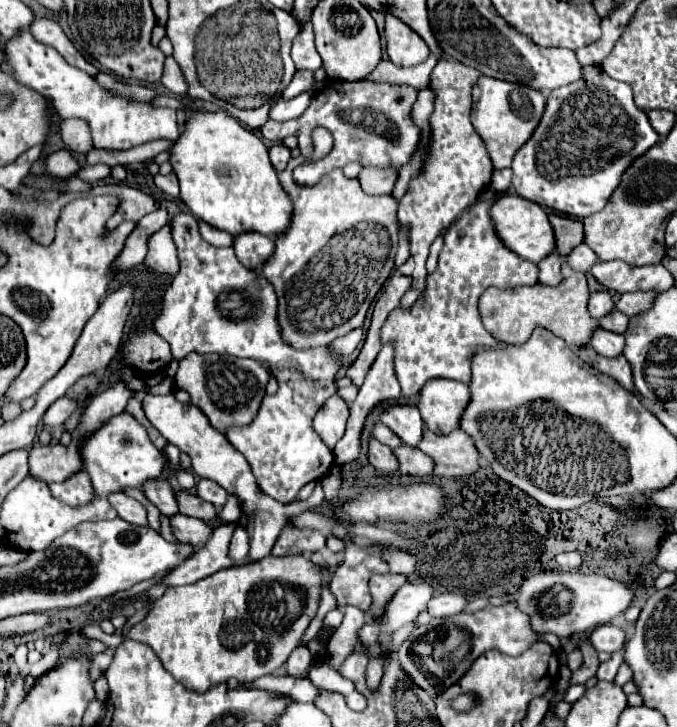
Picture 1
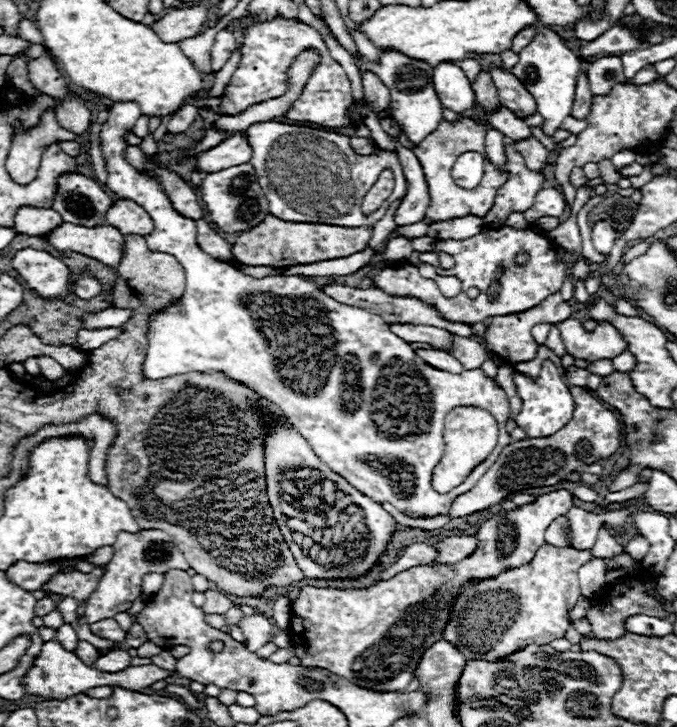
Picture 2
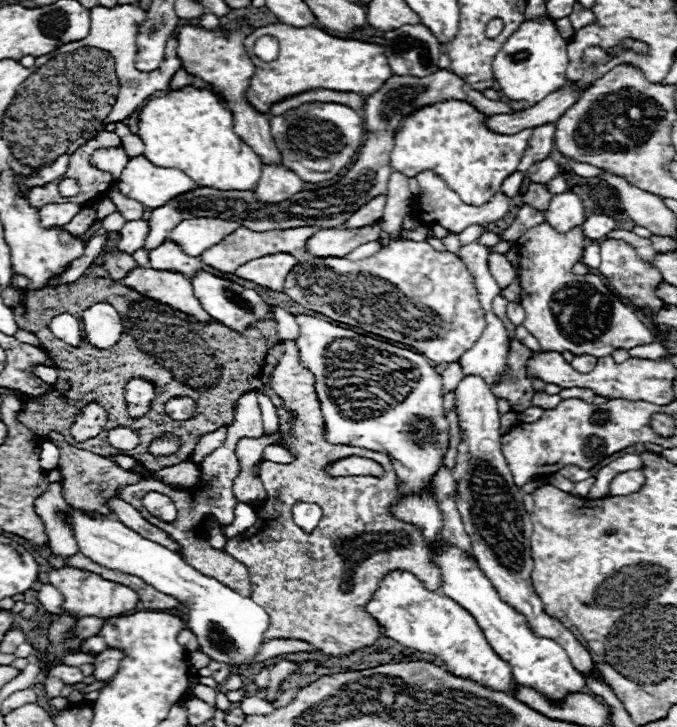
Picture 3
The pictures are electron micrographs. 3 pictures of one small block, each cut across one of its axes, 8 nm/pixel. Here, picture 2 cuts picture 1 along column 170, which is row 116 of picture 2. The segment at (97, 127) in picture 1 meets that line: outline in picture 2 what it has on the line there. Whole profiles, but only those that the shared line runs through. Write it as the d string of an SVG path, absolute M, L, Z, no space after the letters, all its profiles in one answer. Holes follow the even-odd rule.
M114 104L114 106L110 108L108 122L102 124L100 142L102 142L102 152L104 152L104 158L106 158L106 164L108 164L108 166L106 166L106 168L108 168L108 182L106 182L106 186L108 186L118 198L132 200L132 202L136 202L138 206L142 206L142 208L150 214L150 218L154 220L154 226L156 226L156 228L154 228L154 232L152 232L150 236L146 236L148 248L150 248L152 252L174 254L174 258L184 266L184 272L186 272L186 290L184 290L182 300L180 300L174 308L170 308L168 312L150 318L148 350L146 350L146 360L144 360L144 376L150 378L150 380L156 380L156 378L166 378L166 376L172 376L172 374L186 374L186 372L196 372L196 370L200 370L200 372L210 372L210 370L226 372L230 378L234 378L234 380L246 384L248 388L252 388L252 390L258 392L260 396L264 396L264 398L272 400L274 404L278 404L278 406L282 408L284 416L288 418L288 422L290 422L290 424L298 430L298 434L300 434L302 438L306 438L306 442L314 448L316 456L318 456L330 470L334 470L336 474L340 474L350 486L354 486L356 490L360 490L362 494L366 494L366 496L372 498L374 502L378 502L378 504L390 502L390 504L396 506L400 512L404 512L404 514L408 514L408 516L414 516L414 518L450 514L450 504L454 502L454 498L460 496L462 492L468 492L470 488L474 488L474 484L476 484L476 482L486 474L486 470L494 464L494 460L498 458L500 450L502 450L506 444L510 444L510 434L502 428L502 426L506 426L506 418L510 416L510 408L508 408L508 400L506 400L504 390L496 388L494 382L488 380L488 378L482 374L480 368L478 368L478 370L464 370L462 374L450 374L450 372L432 368L432 366L426 364L420 356L416 356L416 352L412 350L412 346L410 346L408 342L402 342L396 334L392 334L392 332L388 330L388 324L386 324L382 317L375 314L368 314L368 312L364 312L364 310L360 310L360 308L354 308L354 306L348 306L348 304L340 304L340 302L332 300L332 298L326 296L314 282L302 280L300 276L266 276L266 278L252 278L252 276L242 274L240 270L236 270L234 266L230 266L230 264L226 264L226 262L222 262L222 260L216 260L216 258L204 254L204 252L198 248L198 244L196 244L196 222L194 222L192 218L180 216L180 214L172 208L168 196L162 192L160 184L158 184L154 178L150 178L150 176L146 176L146 174L134 170L134 168L124 160L124 148L126 148L128 144L122 140L122 134L124 134L126 130L132 130L134 122L136 122L140 116L142 116L142 112L140 112L138 104ZM266 328L270 328L270 334L276 336L276 344L278 344L278 364L276 364L276 356L272 354L272 350L276 350L276 344L274 344L272 338L268 338L268 330L266 330ZM332 336L334 336L334 356L336 356L336 358L334 358L334 366L332 366ZM456 406L478 406L478 408L488 410L488 412L498 420L500 434L498 434L498 444L496 444L494 452L492 452L482 464L478 464L478 466L470 472L470 476L468 476L460 486L456 486L456 488L454 488L452 492L448 492L448 494L440 494L440 492L436 492L436 490L432 488L432 470L434 470L434 466L440 462L442 452L444 452L444 434L442 434L442 432L444 432L444 418L446 418L446 414L448 414L452 408L456 408Z

